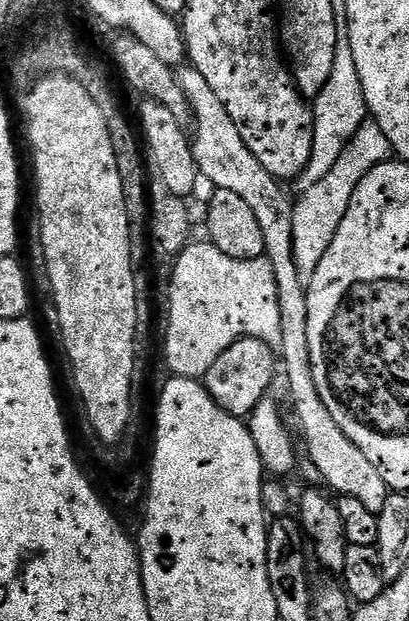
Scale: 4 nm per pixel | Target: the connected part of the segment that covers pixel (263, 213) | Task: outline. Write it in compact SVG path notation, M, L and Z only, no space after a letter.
M183 66L178 69L177 79L185 98L188 109L195 112L195 134L190 141L192 156L198 173L205 175L221 190L233 190L253 210L257 222L261 225L261 234L267 247L265 259L270 262L277 282L277 302L281 306L281 338L277 345L281 357L281 368L287 371L287 388L291 391L291 404L295 407L295 416L299 419L299 428L303 431L303 440L307 443L306 455L317 470L323 475L322 483L332 493L339 496L352 496L361 502L366 509L375 512L385 506L385 498L389 489L385 478L377 474L377 468L341 430L333 418L329 418L329 410L317 394L317 386L313 386L313 374L309 362L309 338L307 337L307 290L301 269L295 262L295 239L293 238L293 222L295 214L292 201L287 201L283 193L284 185L253 158L249 146L241 138L233 118L229 118L229 110L221 106L221 98L213 94L209 82L194 66Z

